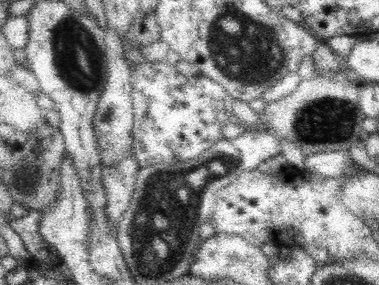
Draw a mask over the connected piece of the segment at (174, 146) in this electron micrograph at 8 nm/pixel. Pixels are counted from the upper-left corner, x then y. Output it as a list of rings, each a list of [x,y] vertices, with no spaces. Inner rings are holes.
[[[173,60],[167,63],[135,64],[131,71],[134,153],[141,168],[155,164],[173,165],[199,157],[213,147],[221,136],[221,127],[236,121],[233,98],[211,78],[185,76],[177,72]]]

